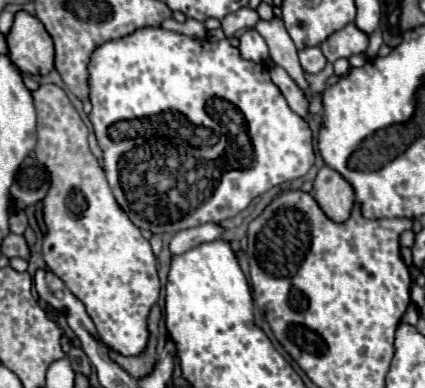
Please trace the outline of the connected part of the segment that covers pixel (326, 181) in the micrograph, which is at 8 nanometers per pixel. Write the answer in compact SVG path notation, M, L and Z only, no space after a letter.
M328 166L320 168L314 180L312 196L332 222L342 224L350 218L354 206L354 192L350 190L350 184Z

